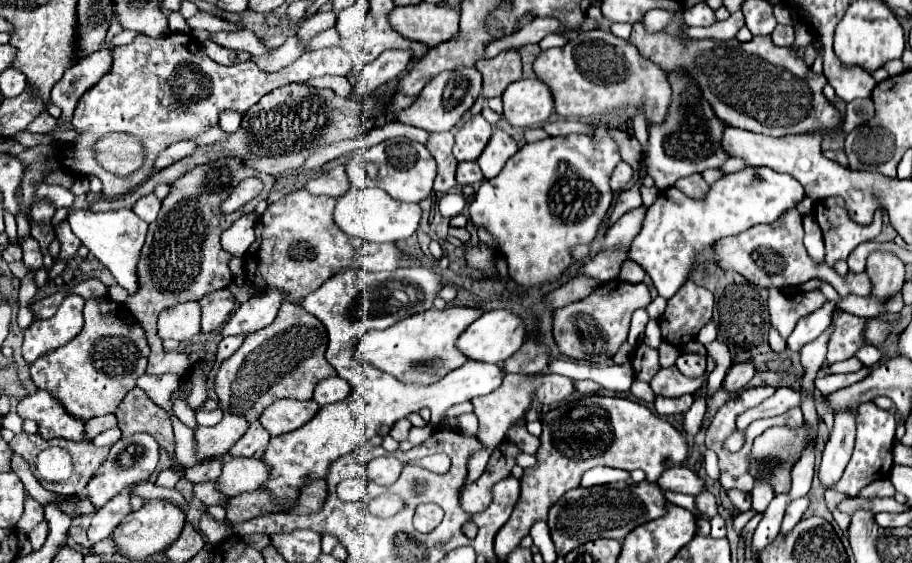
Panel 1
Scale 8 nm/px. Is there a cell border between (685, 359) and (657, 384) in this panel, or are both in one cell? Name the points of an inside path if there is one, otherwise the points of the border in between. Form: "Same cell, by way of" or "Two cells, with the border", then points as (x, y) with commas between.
Two cells, with the border (675, 365), (684, 376), (700, 378), (706, 372), (706, 358)

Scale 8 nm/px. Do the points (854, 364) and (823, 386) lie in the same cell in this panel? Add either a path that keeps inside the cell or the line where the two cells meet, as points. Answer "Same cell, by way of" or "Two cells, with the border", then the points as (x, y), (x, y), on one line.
Two cells, with the border (821, 374), (828, 375), (835, 373), (854, 373), (859, 372), (864, 366)

